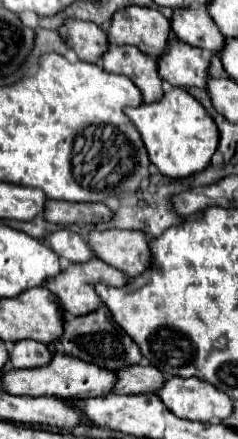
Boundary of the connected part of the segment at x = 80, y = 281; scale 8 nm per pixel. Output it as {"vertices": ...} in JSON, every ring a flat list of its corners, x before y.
{"vertices":[[93,258,93,262,87,262,85,266,67,266,61,272,61,278,53,278,47,288,59,298,67,316,81,316,103,306,95,292,97,282,121,288,127,284,127,278,121,270]]}

